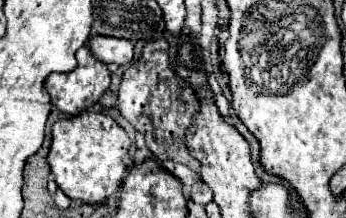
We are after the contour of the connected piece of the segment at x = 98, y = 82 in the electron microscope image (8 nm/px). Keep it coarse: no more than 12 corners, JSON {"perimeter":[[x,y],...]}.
{"perimeter":[[89,48],[77,68],[51,74],[45,90],[63,114],[91,108],[109,88],[107,64]]}

